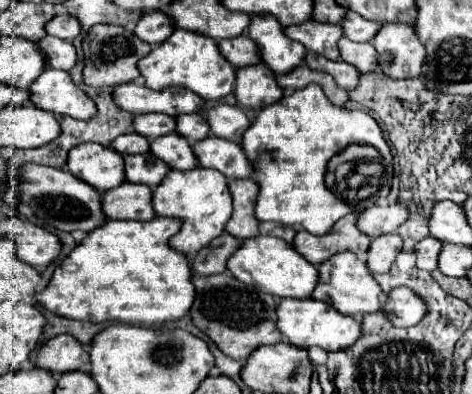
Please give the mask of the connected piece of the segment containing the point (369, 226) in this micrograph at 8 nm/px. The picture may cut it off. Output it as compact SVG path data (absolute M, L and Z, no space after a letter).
M399 204L391 206L373 206L363 210L357 216L357 228L367 234L369 238L377 238L381 234L395 232L401 222L407 220L407 208Z

